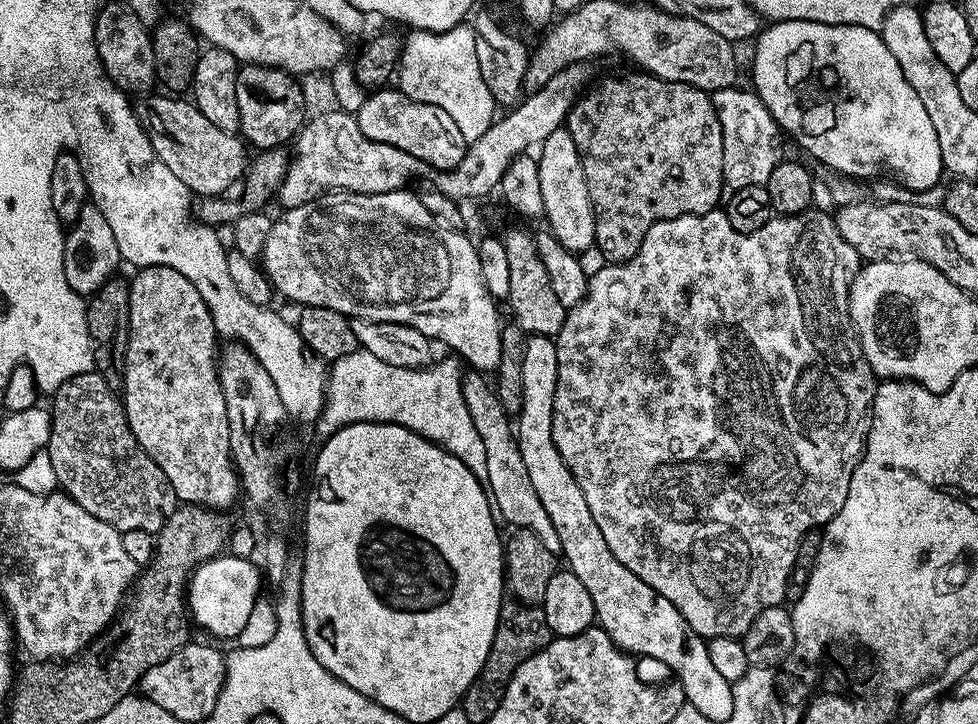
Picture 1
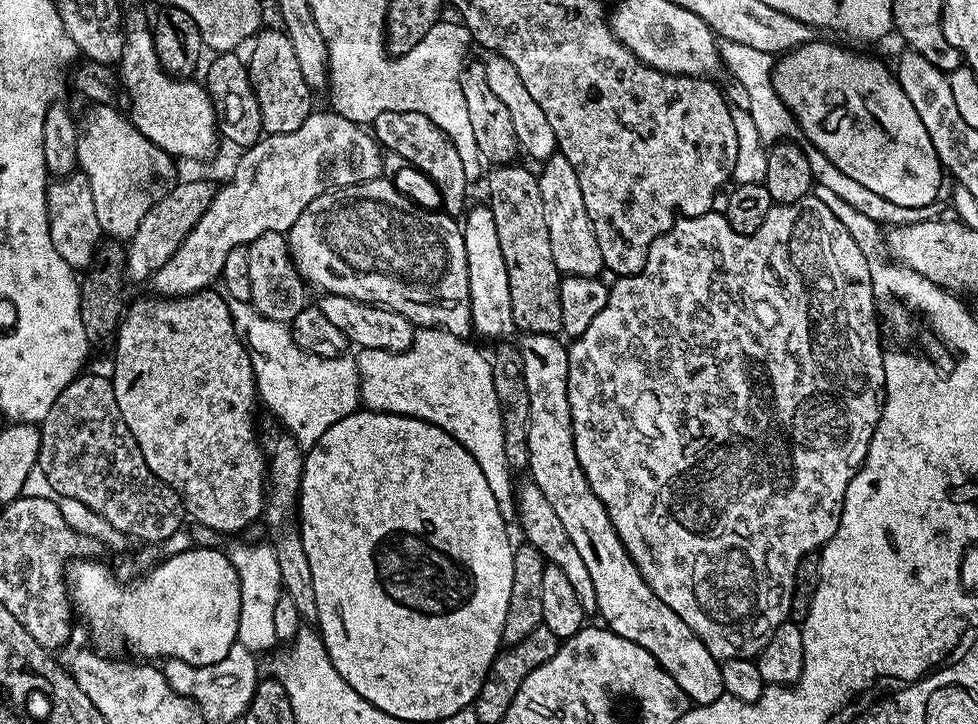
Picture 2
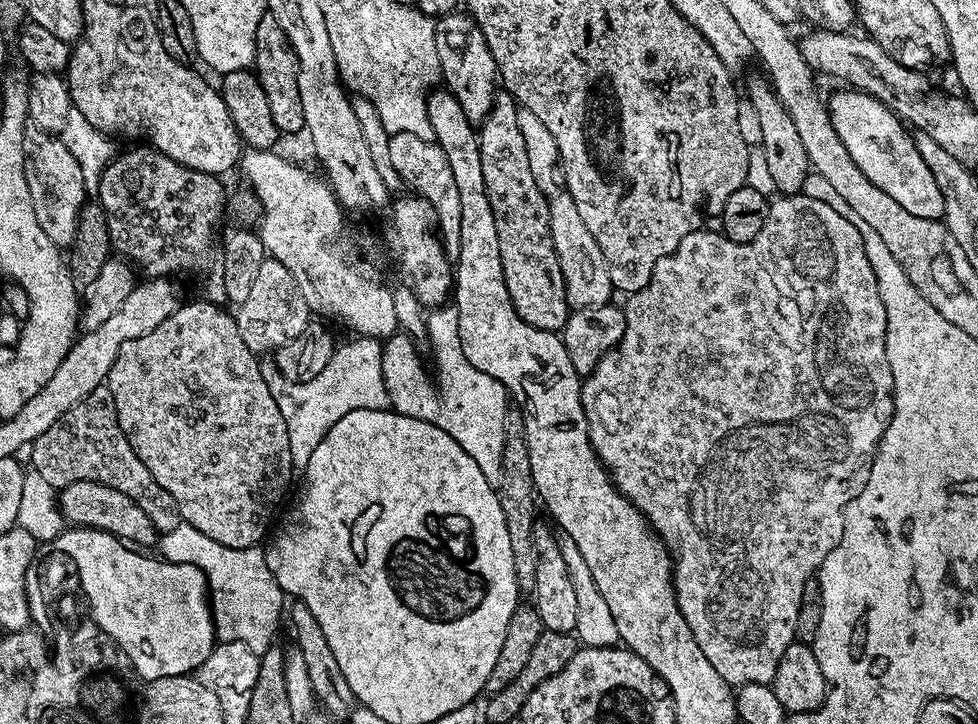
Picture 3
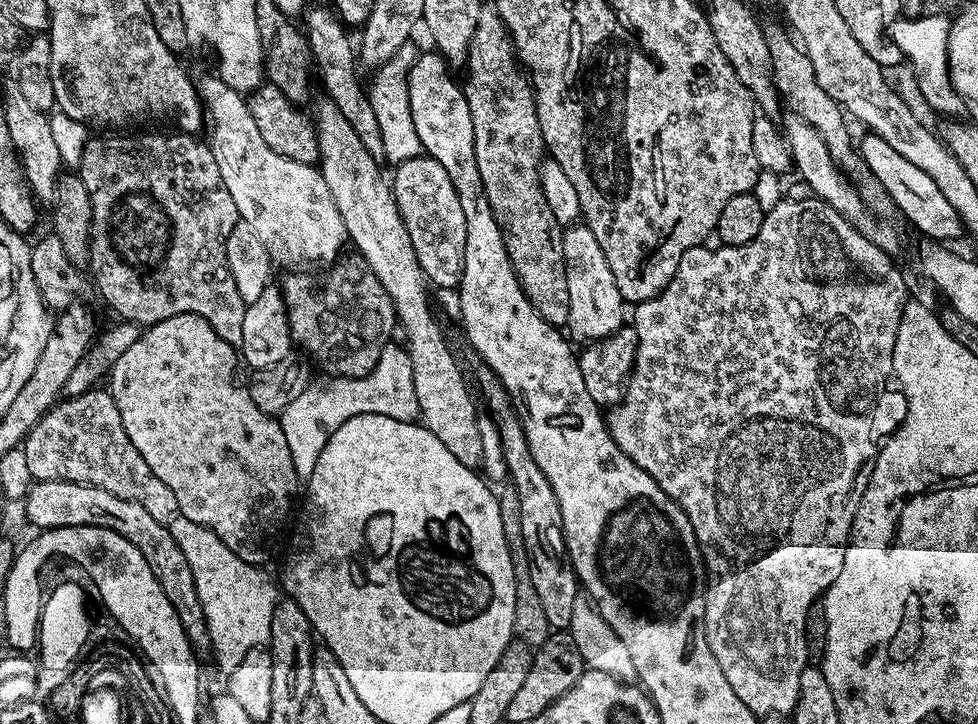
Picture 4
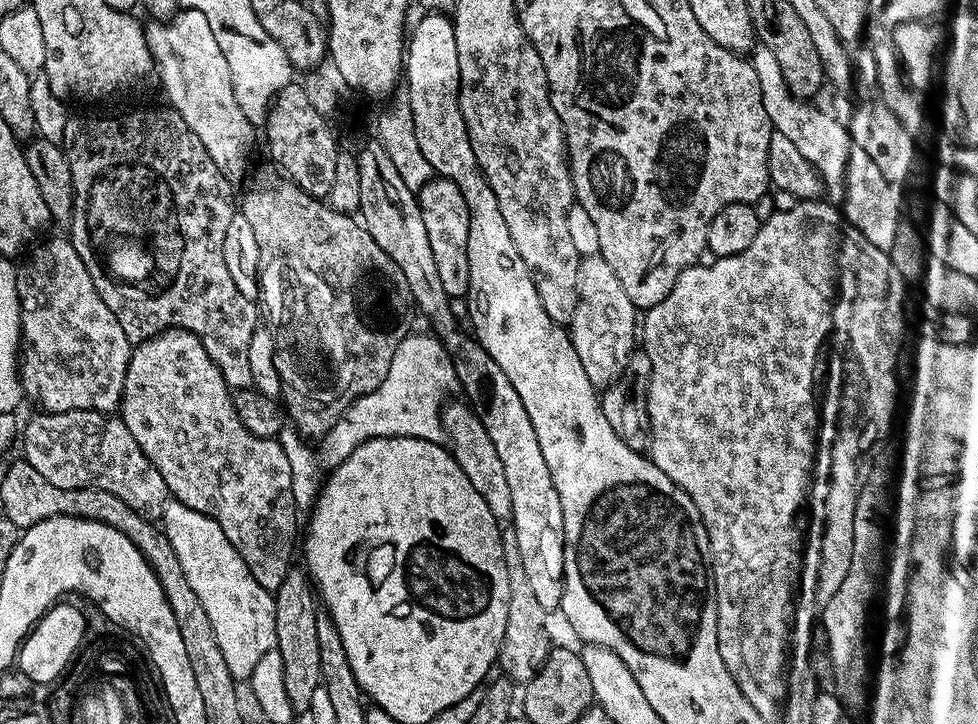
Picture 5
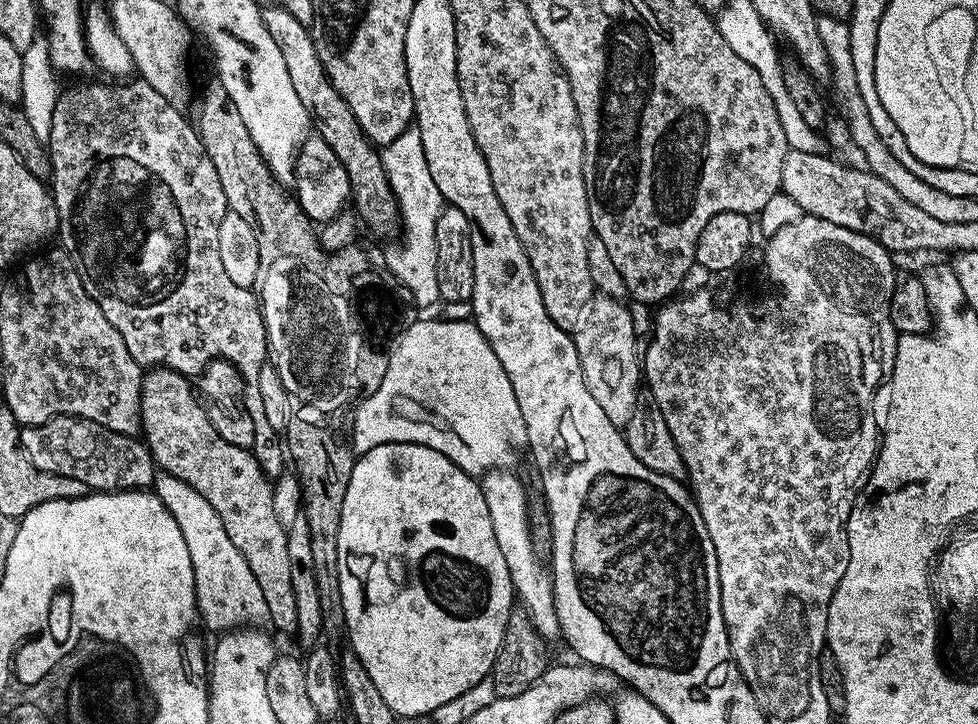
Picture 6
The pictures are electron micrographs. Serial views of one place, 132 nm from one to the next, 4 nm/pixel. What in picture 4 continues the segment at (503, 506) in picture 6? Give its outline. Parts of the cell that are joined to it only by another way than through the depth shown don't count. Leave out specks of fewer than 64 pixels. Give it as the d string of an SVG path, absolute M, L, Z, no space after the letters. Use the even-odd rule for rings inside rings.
M321 99L322 102L314 111L314 123L318 134L318 150L320 158L318 167L322 178L326 178L326 186L330 186L330 194L334 197L334 206L338 206L338 214L342 214L342 222L348 231L348 238L351 247L374 270L378 282L390 294L390 302L394 302L394 310L398 321L399 331L404 331L403 343L408 350L410 358L410 370L414 370L414 394L418 394L419 419L424 427L462 462L462 466L479 469L484 455L482 454L482 434L480 433L481 415L476 414L477 397L466 379L466 372L460 369L460 364L456 361L456 356L452 353L452 348L444 338L435 316L432 314L432 306L428 302L428 291L430 285L428 279L424 277L422 266L414 254L414 246L410 242L410 234L406 234L406 226L402 222L402 214L396 205L396 199L392 193L389 181L380 177L381 165L376 164L374 158L370 156L366 147L362 144L362 139L354 132L354 127L346 120L345 114L340 114L338 106L330 99Z

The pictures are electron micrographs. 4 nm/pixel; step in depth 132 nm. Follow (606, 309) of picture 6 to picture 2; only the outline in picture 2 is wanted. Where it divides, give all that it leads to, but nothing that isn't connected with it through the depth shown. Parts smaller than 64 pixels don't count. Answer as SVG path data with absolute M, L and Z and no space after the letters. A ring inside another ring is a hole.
M559 154L543 161L538 179L542 190L542 206L546 210L546 226L550 230L550 250L554 250L556 268L564 276L599 277L605 271L602 250L598 250L598 238L582 198L582 186L578 186L578 174L566 157Z

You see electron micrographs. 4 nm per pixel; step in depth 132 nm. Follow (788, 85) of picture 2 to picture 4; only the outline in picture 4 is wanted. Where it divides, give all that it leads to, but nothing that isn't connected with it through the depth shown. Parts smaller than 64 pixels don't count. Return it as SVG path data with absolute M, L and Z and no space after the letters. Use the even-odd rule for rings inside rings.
M867 138L868 140L859 141L858 151L864 158L864 163L868 169L875 172L878 182L886 186L886 194L892 196L892 201L898 206L899 215L904 215L921 233L921 237L937 242L952 242L962 236L962 225L954 206L946 202L942 195L942 190L930 178L930 174L925 174L914 166L907 158L902 158L890 142L877 138Z

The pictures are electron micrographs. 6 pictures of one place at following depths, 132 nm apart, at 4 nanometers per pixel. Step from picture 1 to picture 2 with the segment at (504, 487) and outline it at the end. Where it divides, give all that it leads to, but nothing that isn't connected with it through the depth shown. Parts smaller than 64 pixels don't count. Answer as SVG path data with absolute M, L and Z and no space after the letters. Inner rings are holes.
M525 482L521 488L519 485L515 489L515 493L516 519L518 528L524 531L523 539L527 543L534 545L544 555L547 563L558 566L558 570L562 570L562 574L566 574L566 579L571 582L578 594L578 602L582 602L584 613L595 613L596 595L594 594L594 581L586 570L586 562L583 560L582 554L578 554L578 549L574 546L574 542L570 542L570 534L566 534L566 526L562 526L558 513L550 507L546 494L542 494L542 490L538 490L538 486L531 482Z

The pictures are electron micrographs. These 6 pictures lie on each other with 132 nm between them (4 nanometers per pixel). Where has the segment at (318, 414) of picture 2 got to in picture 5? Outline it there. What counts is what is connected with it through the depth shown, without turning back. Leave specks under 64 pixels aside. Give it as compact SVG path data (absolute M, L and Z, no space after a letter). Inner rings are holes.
M410 334L399 344L394 350L390 370L386 370L386 378L379 380L374 391L358 397L341 414L336 425L320 437L320 449L317 452L312 449L315 447L311 443L302 439L295 428L285 426L281 429L278 439L282 450L286 450L286 459L290 461L290 478L297 513L311 513L325 474L337 468L362 442L382 436L422 438L435 444L445 439L440 409L446 403L444 395L451 388L457 387L456 371L448 351L444 349L444 343L437 340L435 335L427 335Z

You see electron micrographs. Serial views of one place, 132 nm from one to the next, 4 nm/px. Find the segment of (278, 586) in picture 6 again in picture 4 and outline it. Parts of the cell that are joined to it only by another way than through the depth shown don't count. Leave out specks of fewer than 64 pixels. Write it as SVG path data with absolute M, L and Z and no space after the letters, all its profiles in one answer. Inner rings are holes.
M178 314L174 318L166 318L157 324L149 324L141 331L134 346L129 346L126 354L122 354L114 362L110 373L110 391L114 402L118 406L118 414L122 414L122 426L126 426L126 438L134 442L134 450L146 458L146 466L174 490L174 498L178 498L180 515L185 516L190 522L194 522L203 528L209 528L242 562L247 564L263 565L262 562L272 552L272 543L292 508L292 495L296 492L298 481L294 470L294 458L290 458L290 446L286 446L286 434L282 434L282 426L279 419L270 413L264 413L254 404L247 387L236 381L236 360L238 364L238 352L233 345L228 344L218 334L214 334L214 328L206 318L198 318L198 314Z

